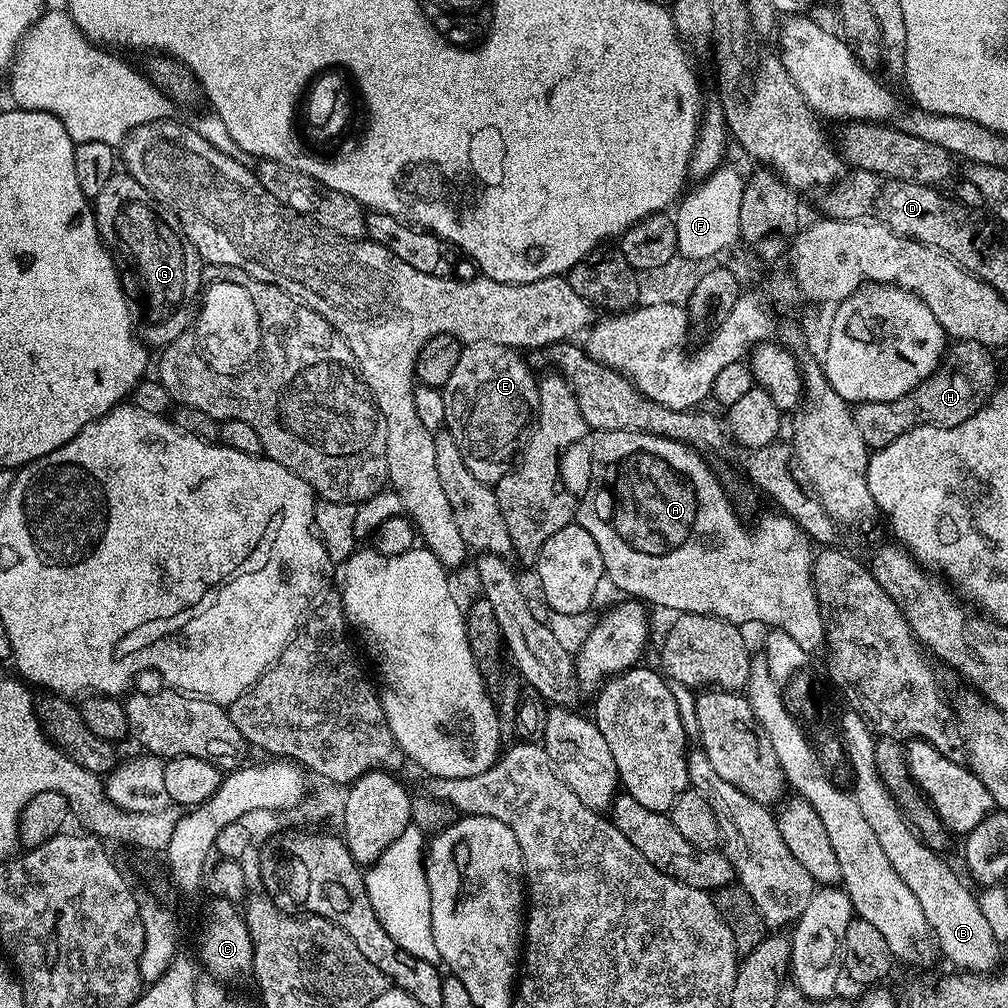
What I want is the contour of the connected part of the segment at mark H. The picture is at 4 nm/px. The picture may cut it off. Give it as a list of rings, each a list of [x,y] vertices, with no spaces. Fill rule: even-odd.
[[[973,340],[953,343],[946,352],[946,366],[933,372],[928,379],[916,388],[911,388],[902,398],[894,398],[890,402],[862,402],[855,405],[852,417],[858,426],[858,434],[862,434],[869,449],[875,450],[886,447],[894,442],[894,438],[922,424],[949,428],[966,422],[992,397],[997,387],[996,364],[992,361],[992,356],[993,353],[985,344]]]

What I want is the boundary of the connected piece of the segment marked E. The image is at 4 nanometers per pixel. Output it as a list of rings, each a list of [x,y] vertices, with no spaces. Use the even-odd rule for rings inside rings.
[[[490,342],[461,347],[458,366],[454,366],[454,374],[450,374],[442,389],[447,431],[452,433],[458,450],[462,450],[462,458],[470,474],[474,474],[478,482],[489,486],[495,486],[514,467],[513,461],[517,459],[522,448],[522,437],[535,421],[536,408],[540,404],[537,377],[532,377],[527,362],[520,356],[523,355],[517,349]]]

